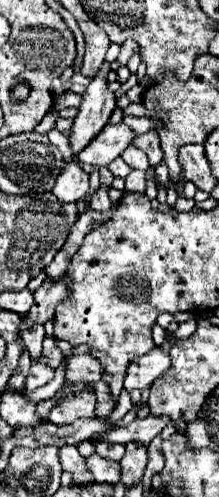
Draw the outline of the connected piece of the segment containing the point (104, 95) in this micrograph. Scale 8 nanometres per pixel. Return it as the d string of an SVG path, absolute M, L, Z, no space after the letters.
M105 63L103 69L99 69L97 77L91 81L83 95L83 103L79 107L79 115L75 117L69 137L73 155L79 155L101 133L101 129L109 123L113 109L117 107L113 93L107 89L107 73L109 63Z

